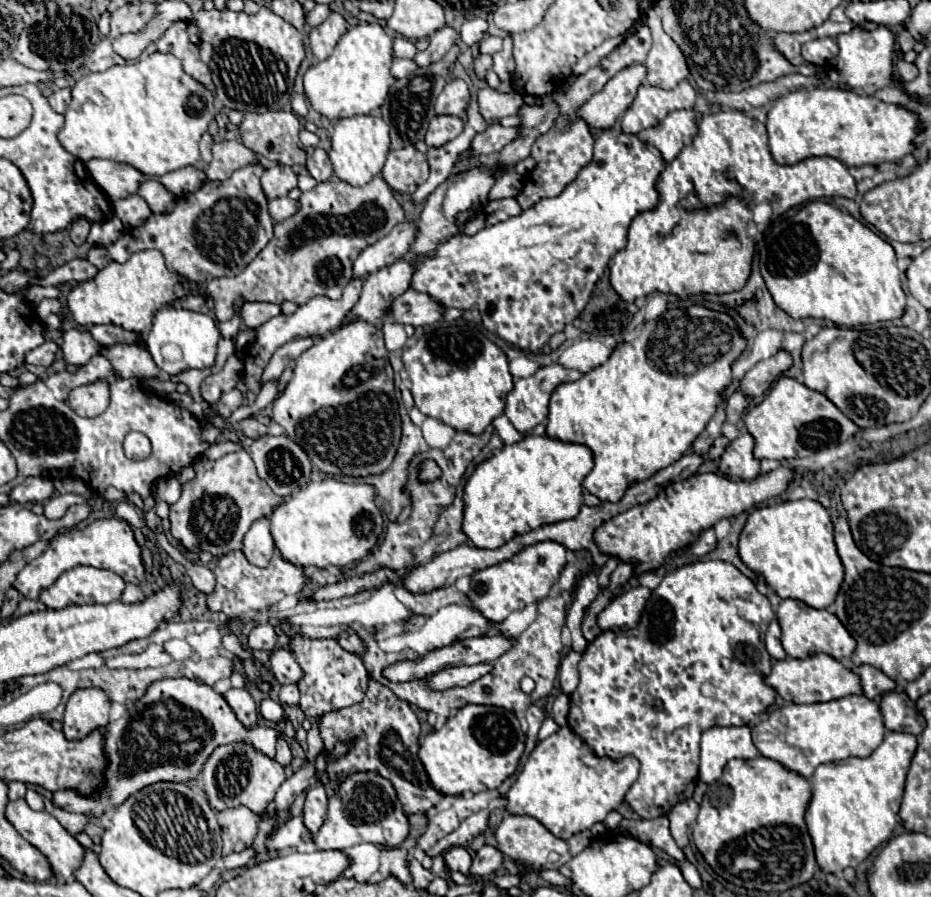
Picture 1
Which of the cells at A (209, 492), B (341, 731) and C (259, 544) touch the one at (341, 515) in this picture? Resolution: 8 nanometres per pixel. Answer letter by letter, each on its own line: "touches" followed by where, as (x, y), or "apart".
A: touches (275, 508)
B: apart
C: touches (271, 534)

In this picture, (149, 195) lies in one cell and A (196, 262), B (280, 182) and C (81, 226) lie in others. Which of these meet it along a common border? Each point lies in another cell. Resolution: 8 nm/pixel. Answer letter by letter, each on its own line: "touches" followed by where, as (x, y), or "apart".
A: touches (168, 211)
B: apart
C: apart

